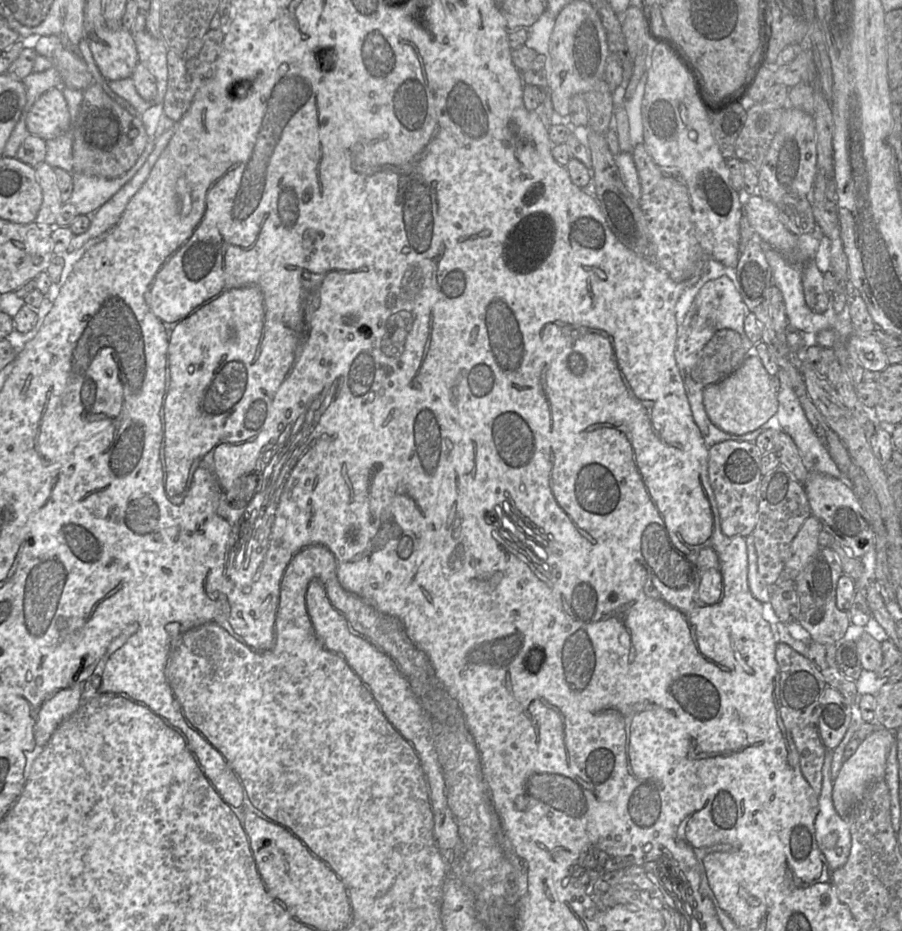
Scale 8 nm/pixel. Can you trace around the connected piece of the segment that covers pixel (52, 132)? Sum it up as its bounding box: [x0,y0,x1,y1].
[26,87,70,139]

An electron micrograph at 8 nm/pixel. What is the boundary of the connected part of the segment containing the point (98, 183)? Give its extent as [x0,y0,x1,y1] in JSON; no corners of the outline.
[69,166,140,216]

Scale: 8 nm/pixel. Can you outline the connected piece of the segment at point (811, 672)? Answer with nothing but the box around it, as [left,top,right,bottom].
[775,644,828,799]

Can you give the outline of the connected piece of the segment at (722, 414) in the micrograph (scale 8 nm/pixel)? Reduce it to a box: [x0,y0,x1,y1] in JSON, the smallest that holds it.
[704,356,778,435]

